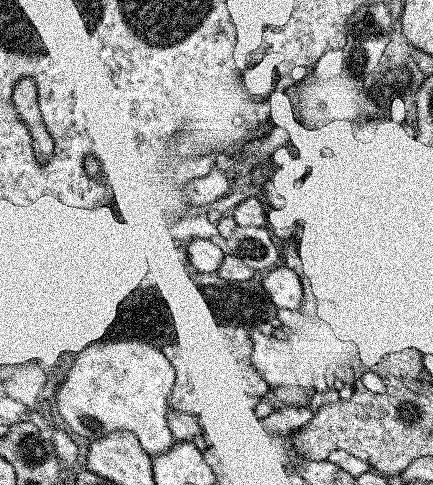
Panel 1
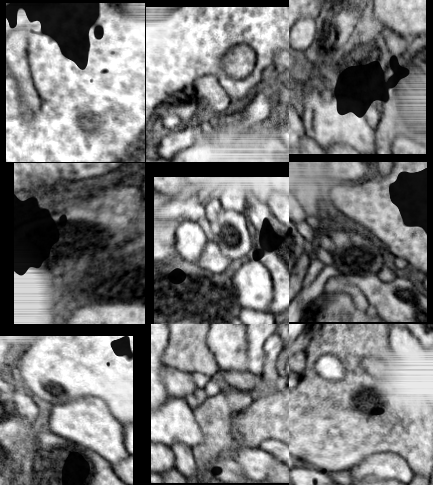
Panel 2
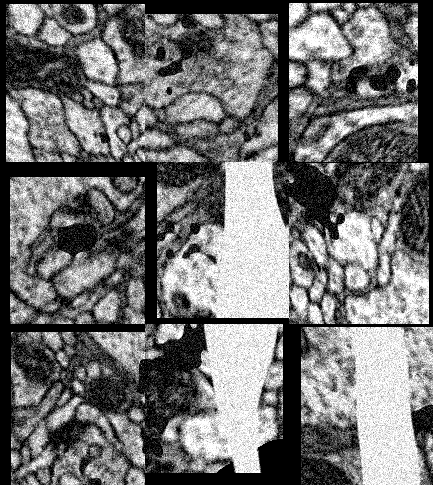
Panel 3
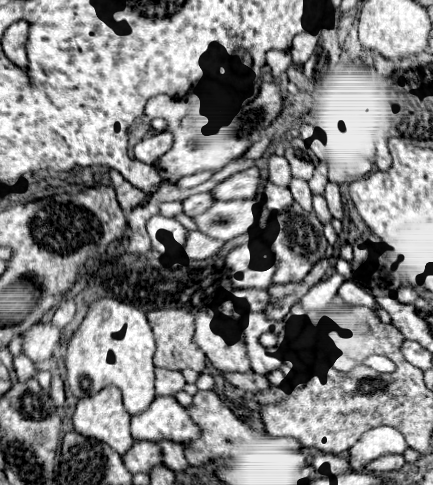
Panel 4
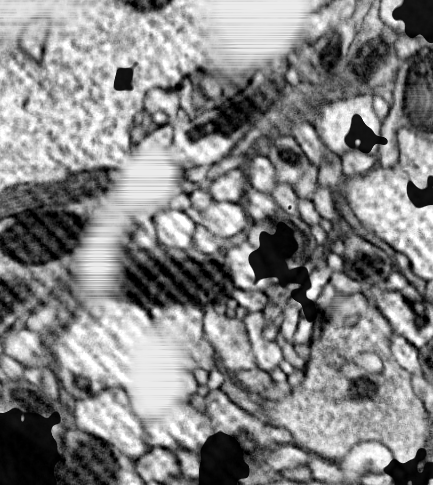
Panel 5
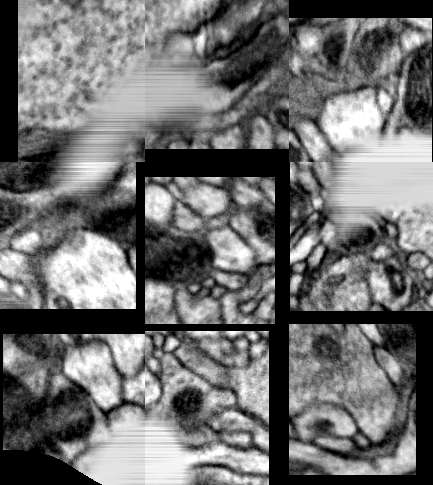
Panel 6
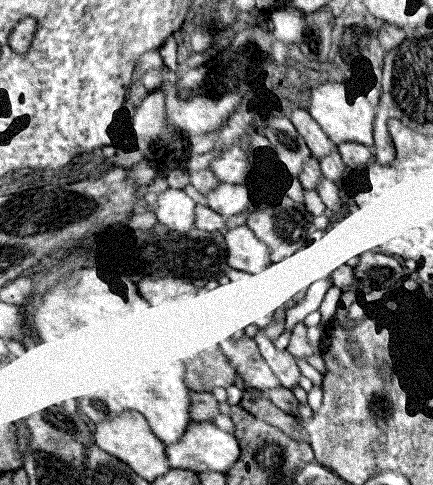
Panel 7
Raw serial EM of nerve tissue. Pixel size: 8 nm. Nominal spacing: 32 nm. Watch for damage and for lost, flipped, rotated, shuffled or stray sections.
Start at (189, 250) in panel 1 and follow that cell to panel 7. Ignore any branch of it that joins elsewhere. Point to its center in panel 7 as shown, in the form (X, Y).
(177, 210)

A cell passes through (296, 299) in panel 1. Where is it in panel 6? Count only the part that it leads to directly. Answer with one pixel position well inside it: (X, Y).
(232, 254)

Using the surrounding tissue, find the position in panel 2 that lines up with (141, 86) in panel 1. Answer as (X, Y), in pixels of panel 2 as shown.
(115, 58)

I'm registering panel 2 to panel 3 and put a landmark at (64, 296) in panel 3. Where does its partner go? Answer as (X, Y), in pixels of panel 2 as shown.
(196, 184)

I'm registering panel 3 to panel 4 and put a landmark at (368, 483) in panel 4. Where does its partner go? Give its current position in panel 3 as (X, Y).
(177, 146)

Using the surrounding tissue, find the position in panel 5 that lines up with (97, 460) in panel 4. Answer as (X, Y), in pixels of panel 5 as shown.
(103, 460)

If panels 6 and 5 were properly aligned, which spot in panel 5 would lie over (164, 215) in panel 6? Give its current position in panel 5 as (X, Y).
(188, 241)

